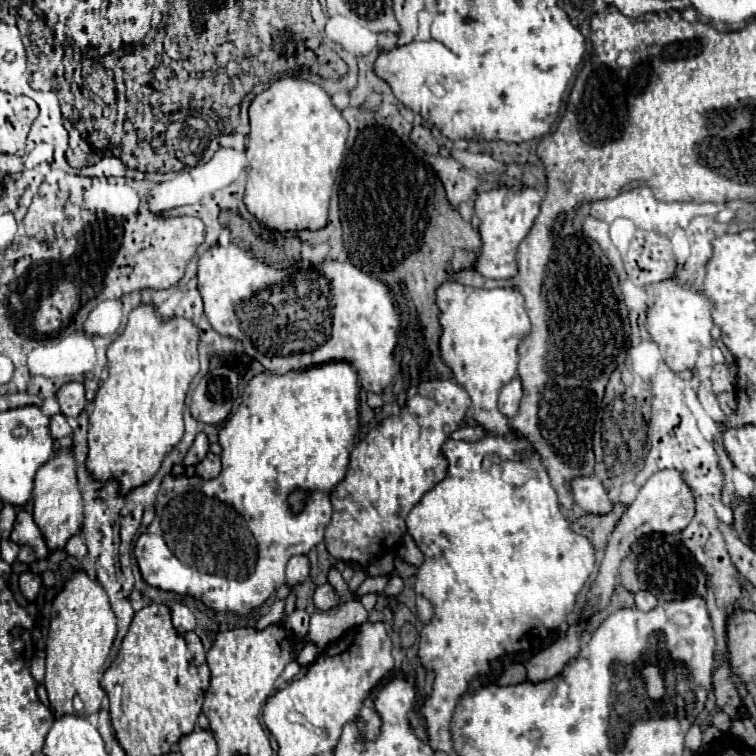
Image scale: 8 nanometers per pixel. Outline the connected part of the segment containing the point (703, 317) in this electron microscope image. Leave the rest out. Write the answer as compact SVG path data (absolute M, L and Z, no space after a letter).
M665 280L647 286L645 290L651 298L651 310L647 316L647 330L651 338L659 344L659 350L671 370L689 370L695 364L699 350L711 344L711 302L703 294L681 286L677 280Z

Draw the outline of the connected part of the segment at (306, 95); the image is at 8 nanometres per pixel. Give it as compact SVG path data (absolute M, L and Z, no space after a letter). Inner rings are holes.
M281 78L273 82L265 92L255 96L249 106L251 134L247 136L247 188L243 202L247 210L261 222L261 226L277 232L301 232L321 230L327 224L329 200L335 180L346 152L349 123L331 104L329 94L313 82L301 78Z

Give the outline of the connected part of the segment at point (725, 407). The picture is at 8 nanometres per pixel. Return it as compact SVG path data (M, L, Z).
M721 392L721 394L717 394L717 400L719 400L721 410L723 410L727 416L731 416L731 414L735 412L737 400L735 400L735 394L733 394L733 392Z

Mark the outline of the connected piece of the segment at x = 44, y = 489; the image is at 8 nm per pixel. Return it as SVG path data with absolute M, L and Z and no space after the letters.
M61 450L59 454L53 456L53 460L49 460L37 470L33 488L33 520L39 526L49 552L65 548L67 540L79 534L83 524L83 500L77 486L73 452Z

